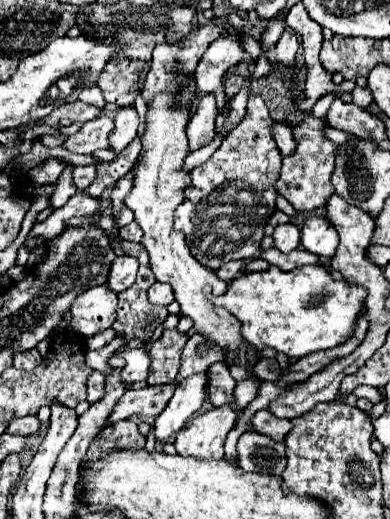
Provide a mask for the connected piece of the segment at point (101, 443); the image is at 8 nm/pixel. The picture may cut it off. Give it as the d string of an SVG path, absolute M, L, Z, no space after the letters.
M131 419L117 421L109 427L105 427L91 443L89 453L85 455L83 463L97 461L105 455L109 455L115 449L143 449L145 447L145 437L139 433L137 423Z

